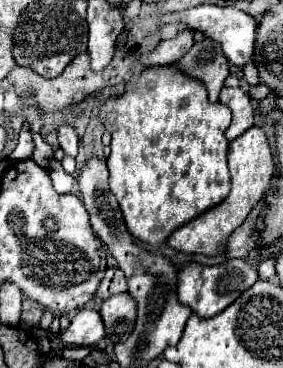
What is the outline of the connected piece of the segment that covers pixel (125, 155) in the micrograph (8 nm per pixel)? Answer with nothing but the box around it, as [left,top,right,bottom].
[101,66,231,244]

